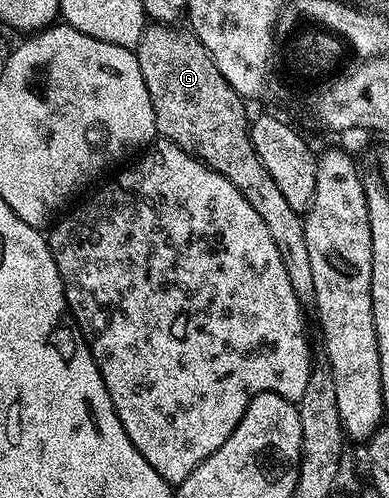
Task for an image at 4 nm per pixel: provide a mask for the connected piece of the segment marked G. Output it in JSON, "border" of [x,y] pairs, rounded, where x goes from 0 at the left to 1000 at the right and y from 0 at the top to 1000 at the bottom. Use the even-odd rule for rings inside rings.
{"border":[[[396,46],[378,52],[375,64],[360,74],[350,108],[360,147],[370,155],[370,171],[380,171],[380,187],[391,203],[391,219],[401,227],[401,259],[406,271],[429,287],[447,287],[486,311],[512,319],[555,347],[586,355],[617,388],[627,388],[627,404],[668,428],[679,452],[689,452],[689,468],[699,468],[699,484],[710,484],[710,500],[720,500],[720,524],[730,524],[730,540],[740,540],[740,560],[751,564],[751,580],[761,580],[761,596],[776,606],[779,618],[807,616],[807,566],[802,564],[802,530],[792,518],[792,484],[781,476],[781,440],[730,398],[730,388],[710,380],[710,363],[689,355],[689,339],[658,315],[658,299],[643,281],[645,241],[632,239],[632,215],[620,191],[566,155],[566,139],[555,139],[555,122],[524,98],[524,90],[501,74],[499,64],[458,50]]]}

